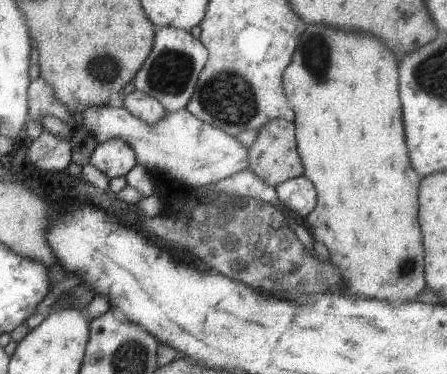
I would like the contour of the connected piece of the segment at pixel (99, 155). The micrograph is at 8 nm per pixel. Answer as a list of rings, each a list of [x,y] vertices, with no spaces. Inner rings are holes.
[[[114,138],[97,144],[89,157],[89,164],[108,179],[125,175],[136,164],[133,149],[122,139]]]

